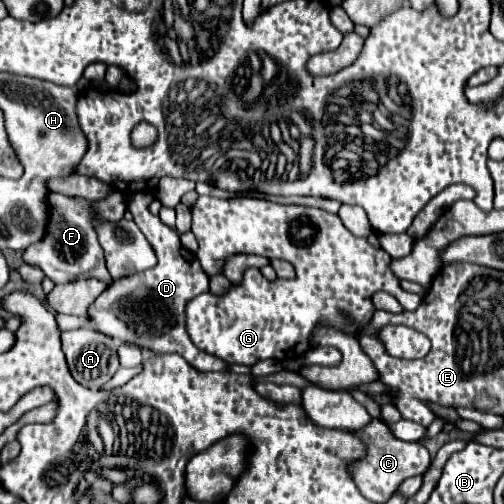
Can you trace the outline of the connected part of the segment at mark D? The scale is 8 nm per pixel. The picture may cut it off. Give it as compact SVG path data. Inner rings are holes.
M136 192L130 194L128 210L134 216L136 226L142 230L150 246L154 248L158 256L158 264L152 270L144 270L132 276L124 276L114 280L88 308L86 316L94 324L94 328L110 338L116 338L124 344L138 346L142 350L152 352L176 352L186 362L190 362L194 368L208 372L208 370L226 370L226 364L218 360L216 356L210 356L194 346L186 332L186 304L196 294L202 294L208 290L208 276L202 272L202 266L198 264L196 254L188 252L182 244L178 234L162 224L162 220L148 210L148 202L154 200L150 192ZM108 292L114 292L114 298L110 302Z

